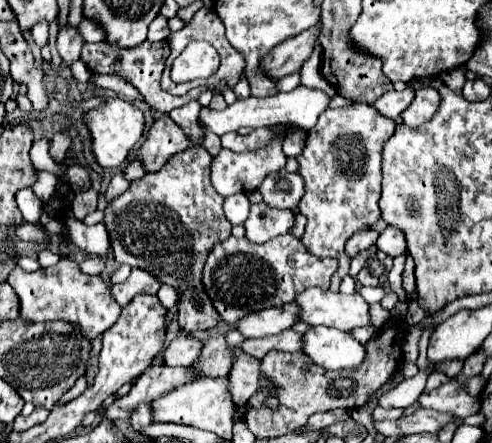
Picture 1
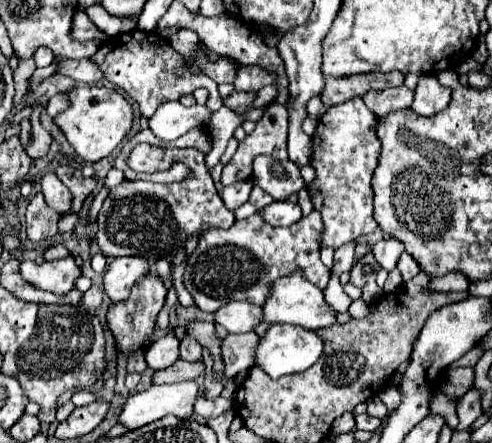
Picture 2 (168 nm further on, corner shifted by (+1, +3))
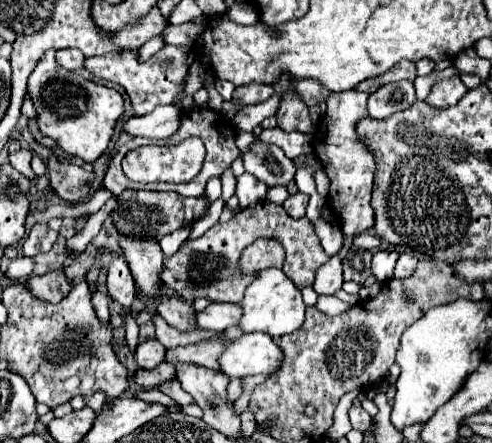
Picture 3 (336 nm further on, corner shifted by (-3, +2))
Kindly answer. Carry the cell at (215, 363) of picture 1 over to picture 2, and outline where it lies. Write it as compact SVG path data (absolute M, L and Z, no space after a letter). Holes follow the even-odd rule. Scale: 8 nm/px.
M177 360L173 366L159 370L153 374L153 384L177 384L185 380L197 380L205 376L205 364L199 362L187 362L187 360Z

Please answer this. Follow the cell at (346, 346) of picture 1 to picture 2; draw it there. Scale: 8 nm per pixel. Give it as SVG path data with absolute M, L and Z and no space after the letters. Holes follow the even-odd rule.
M273 324L263 340L261 346L257 346L257 362L271 378L281 378L285 374L295 374L295 372L303 372L309 366L313 366L319 356L323 354L323 338L309 328L303 326L285 326L285 324Z

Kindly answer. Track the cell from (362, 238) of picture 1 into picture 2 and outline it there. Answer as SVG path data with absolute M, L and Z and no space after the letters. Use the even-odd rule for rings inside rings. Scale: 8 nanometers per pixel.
M347 242L345 246L337 248L337 252L335 252L335 266L333 266L333 272L335 274L341 274L341 272L353 268L355 246L357 246L357 242Z

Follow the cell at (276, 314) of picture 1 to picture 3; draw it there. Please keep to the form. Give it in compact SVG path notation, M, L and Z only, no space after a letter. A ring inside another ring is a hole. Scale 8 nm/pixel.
M211 303L203 311L195 311L195 329L207 331L223 331L227 327L237 325L241 317L241 309L233 303Z

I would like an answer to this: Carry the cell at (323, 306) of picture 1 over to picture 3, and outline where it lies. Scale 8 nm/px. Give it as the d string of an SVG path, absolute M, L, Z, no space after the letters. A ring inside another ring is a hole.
M263 269L257 273L257 277L245 287L243 299L237 303L243 309L243 315L239 319L239 329L243 333L267 333L273 339L279 339L281 335L293 333L301 329L305 323L305 303L301 299L301 291L293 285L289 277L281 269Z

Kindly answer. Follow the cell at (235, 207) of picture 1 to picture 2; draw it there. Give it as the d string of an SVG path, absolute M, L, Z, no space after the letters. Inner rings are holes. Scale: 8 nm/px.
M237 182L237 184L233 184L233 186L223 188L221 198L223 198L225 206L227 206L229 210L237 210L239 206L243 206L243 204L249 200L251 186L253 186L253 182Z

